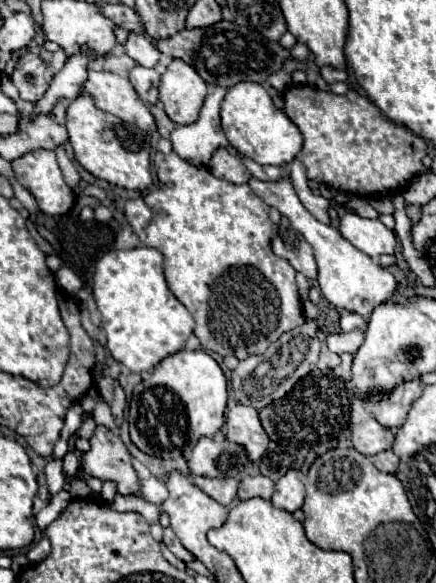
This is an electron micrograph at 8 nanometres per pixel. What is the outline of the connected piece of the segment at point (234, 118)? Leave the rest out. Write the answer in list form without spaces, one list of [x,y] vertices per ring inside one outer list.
[[[239,82],[227,90],[227,96],[221,104],[221,126],[227,140],[247,158],[259,164],[283,166],[289,164],[303,148],[303,136],[299,128],[279,110],[267,88],[257,82]]]

